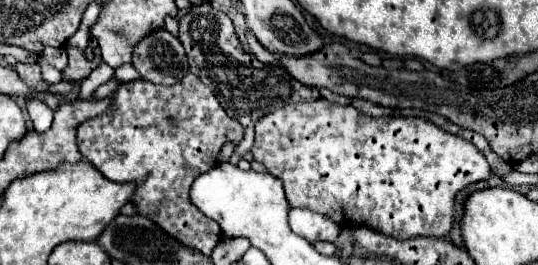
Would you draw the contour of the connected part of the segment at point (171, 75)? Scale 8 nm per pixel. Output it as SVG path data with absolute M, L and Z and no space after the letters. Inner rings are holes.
M157 30L137 44L133 66L143 80L165 86L179 82L189 72L181 42L167 30Z

